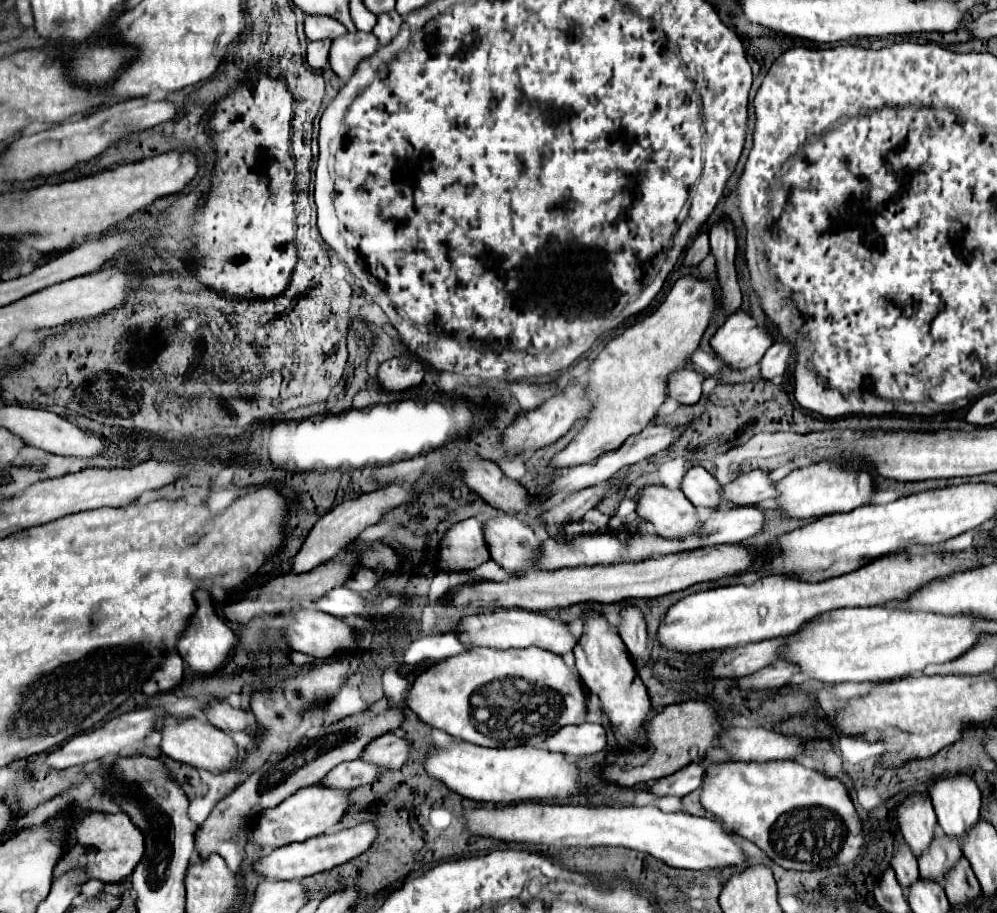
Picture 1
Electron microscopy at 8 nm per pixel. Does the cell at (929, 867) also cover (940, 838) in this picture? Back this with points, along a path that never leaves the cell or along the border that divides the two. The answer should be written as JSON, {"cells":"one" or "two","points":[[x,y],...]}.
{"cells":"one","points":[[937,854]]}

